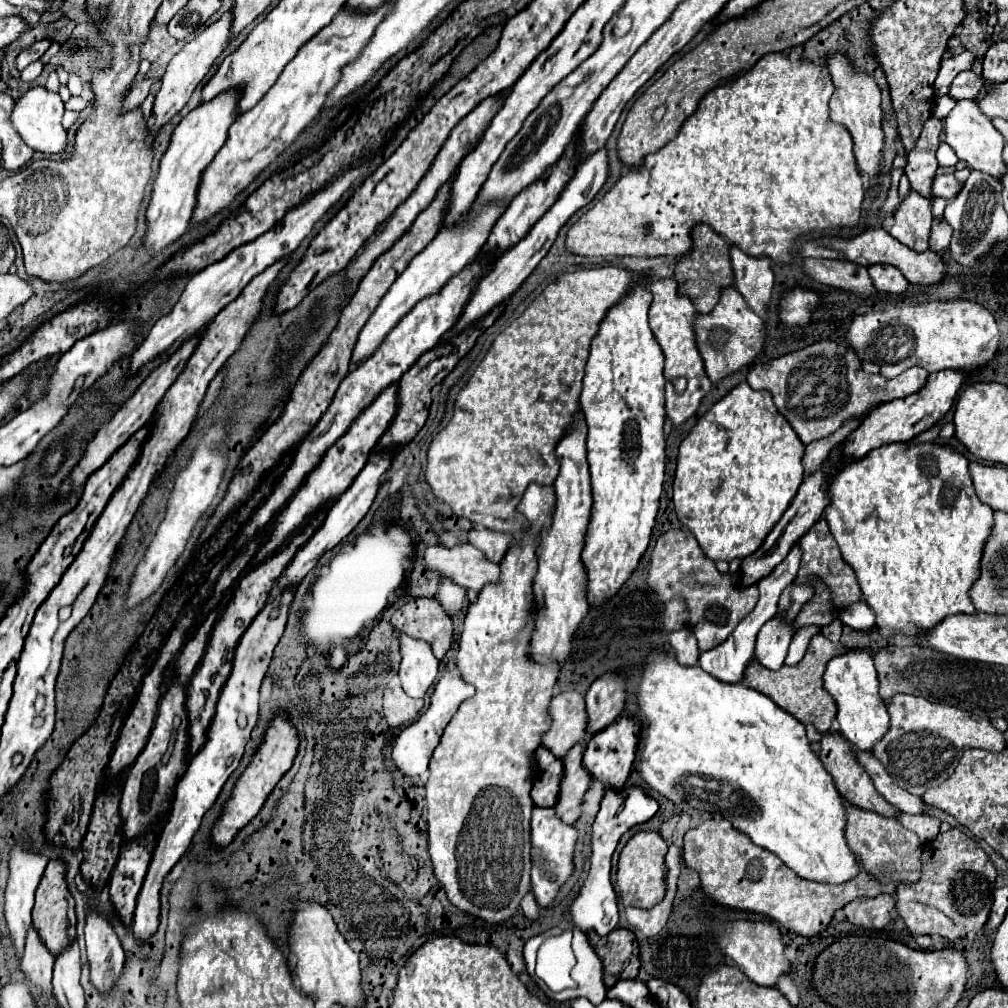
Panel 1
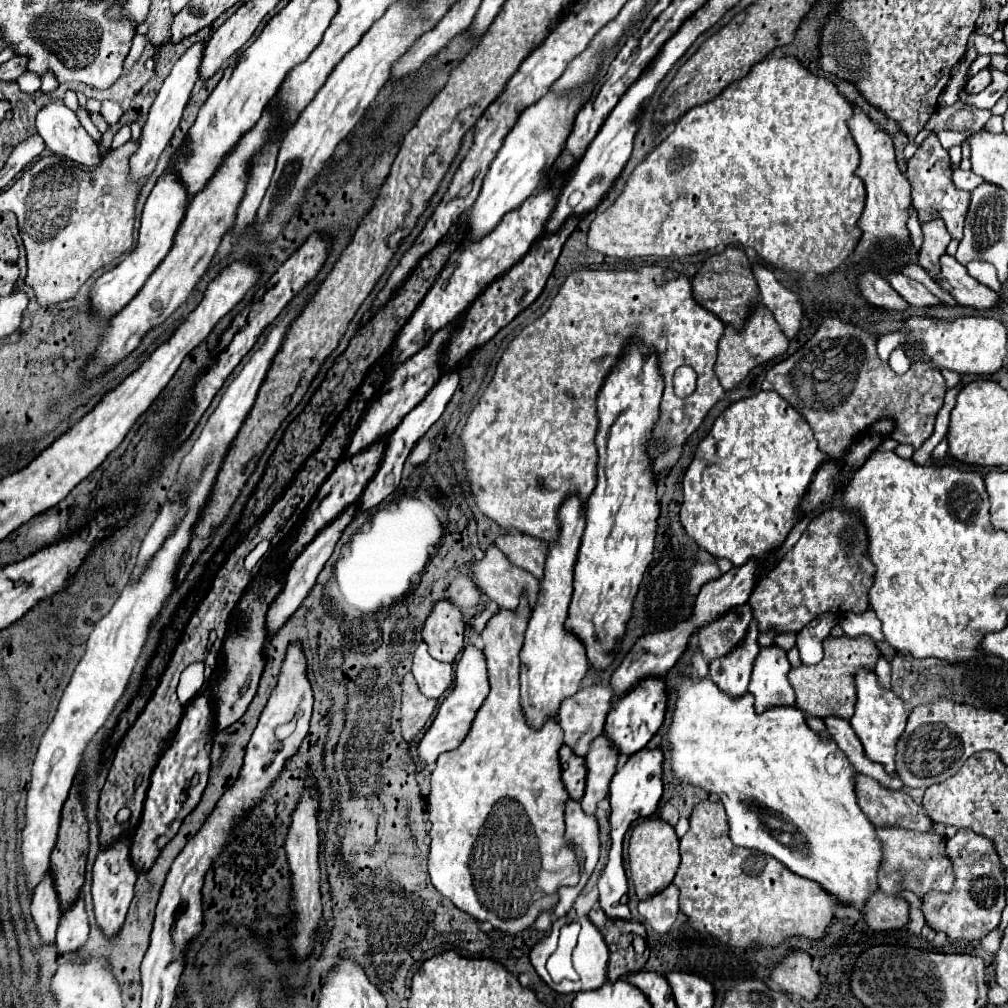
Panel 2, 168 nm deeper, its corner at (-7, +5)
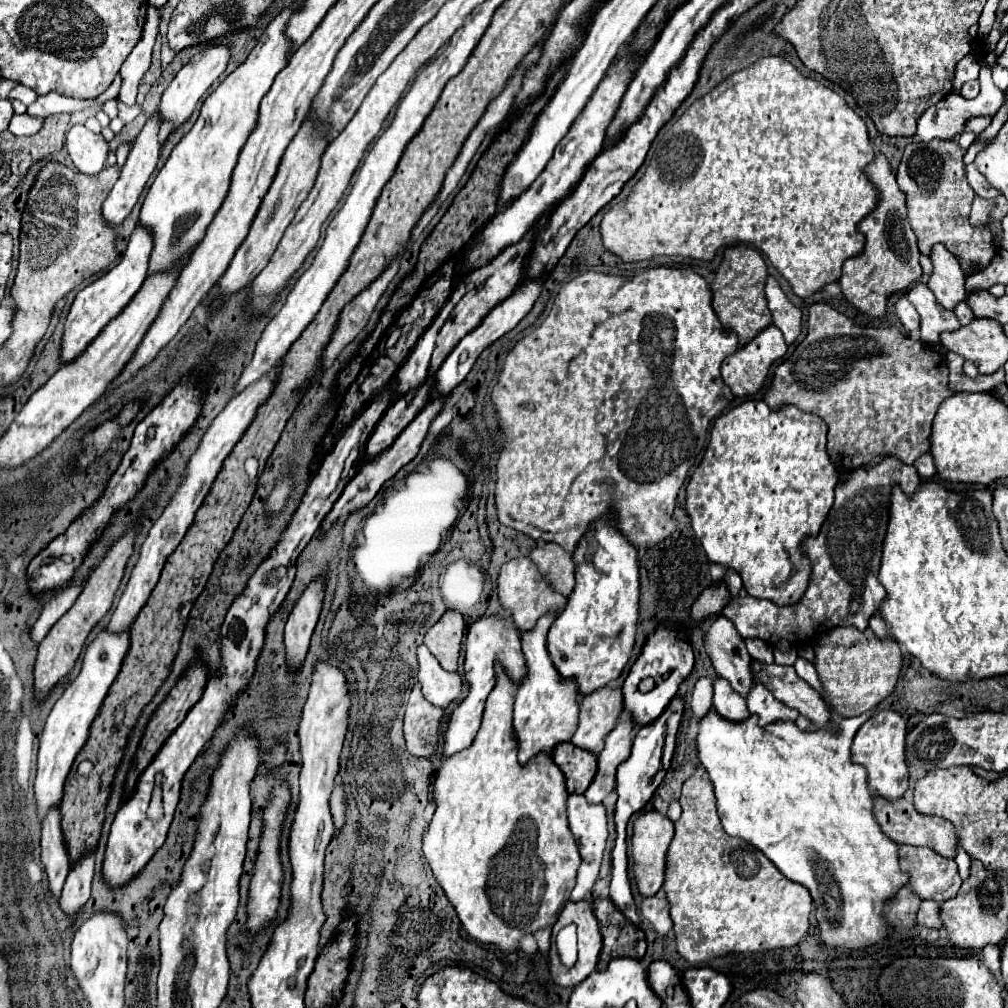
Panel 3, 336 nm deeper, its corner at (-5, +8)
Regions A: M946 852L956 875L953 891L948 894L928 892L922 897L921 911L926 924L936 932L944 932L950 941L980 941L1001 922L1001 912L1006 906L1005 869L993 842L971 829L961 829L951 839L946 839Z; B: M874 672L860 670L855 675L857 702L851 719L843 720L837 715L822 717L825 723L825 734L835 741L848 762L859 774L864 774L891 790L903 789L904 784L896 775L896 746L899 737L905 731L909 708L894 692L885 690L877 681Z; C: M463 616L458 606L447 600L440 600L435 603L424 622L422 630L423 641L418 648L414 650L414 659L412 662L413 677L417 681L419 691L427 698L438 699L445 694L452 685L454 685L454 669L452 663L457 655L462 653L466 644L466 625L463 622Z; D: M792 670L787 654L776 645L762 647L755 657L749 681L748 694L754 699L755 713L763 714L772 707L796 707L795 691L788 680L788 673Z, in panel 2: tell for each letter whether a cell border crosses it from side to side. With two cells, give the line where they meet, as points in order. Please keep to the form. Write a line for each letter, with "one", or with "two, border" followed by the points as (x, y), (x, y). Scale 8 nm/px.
A: one
B: two, border (849, 721), (864, 755), (870, 761), (880, 763), (889, 774), (895, 775)
C: two, border (424, 640), (427, 651), (433, 657), (440, 661), (451, 663)
D: one

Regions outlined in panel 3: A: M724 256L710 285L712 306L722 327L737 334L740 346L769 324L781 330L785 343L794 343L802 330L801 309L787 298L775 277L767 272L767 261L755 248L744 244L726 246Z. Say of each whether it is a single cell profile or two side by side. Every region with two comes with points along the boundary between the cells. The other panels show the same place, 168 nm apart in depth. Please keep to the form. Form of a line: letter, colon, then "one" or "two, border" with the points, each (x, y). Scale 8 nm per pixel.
A: two, border (768, 274), (765, 279), (763, 292), (772, 323)

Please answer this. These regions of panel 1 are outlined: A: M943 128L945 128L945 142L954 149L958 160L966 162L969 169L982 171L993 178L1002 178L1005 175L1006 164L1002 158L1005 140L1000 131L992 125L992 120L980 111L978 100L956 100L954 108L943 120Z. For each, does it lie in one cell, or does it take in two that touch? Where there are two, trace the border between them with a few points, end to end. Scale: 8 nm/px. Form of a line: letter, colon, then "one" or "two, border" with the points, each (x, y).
A: one

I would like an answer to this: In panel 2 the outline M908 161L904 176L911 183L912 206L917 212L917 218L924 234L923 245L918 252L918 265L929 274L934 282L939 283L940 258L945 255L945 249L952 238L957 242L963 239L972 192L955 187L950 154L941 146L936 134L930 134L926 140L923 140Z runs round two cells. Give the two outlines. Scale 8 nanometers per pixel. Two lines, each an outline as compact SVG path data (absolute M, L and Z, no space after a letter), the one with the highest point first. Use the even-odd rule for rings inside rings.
M930 134L926 140L921 142L913 157L906 163L907 177L912 187L912 206L917 212L919 224L926 224L939 218L948 230L951 238L961 241L964 236L964 225L970 205L972 192L955 187L952 177L951 157L943 146L941 146L936 134Z
M939 218L926 224L922 224L924 240L918 252L918 265L929 274L934 282L939 283L940 278L940 258L945 255L945 249L951 242L951 235Z

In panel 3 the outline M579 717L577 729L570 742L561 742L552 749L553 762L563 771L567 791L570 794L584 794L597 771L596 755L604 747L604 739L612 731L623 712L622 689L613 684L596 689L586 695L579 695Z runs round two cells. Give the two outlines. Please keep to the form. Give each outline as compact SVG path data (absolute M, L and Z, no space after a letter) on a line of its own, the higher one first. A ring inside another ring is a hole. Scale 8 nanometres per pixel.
M613 684L579 695L577 729L570 743L594 753L602 751L604 739L612 731L623 712L622 689Z
M570 742L557 744L551 754L553 762L565 775L568 793L584 794L597 771L595 754L580 749Z

